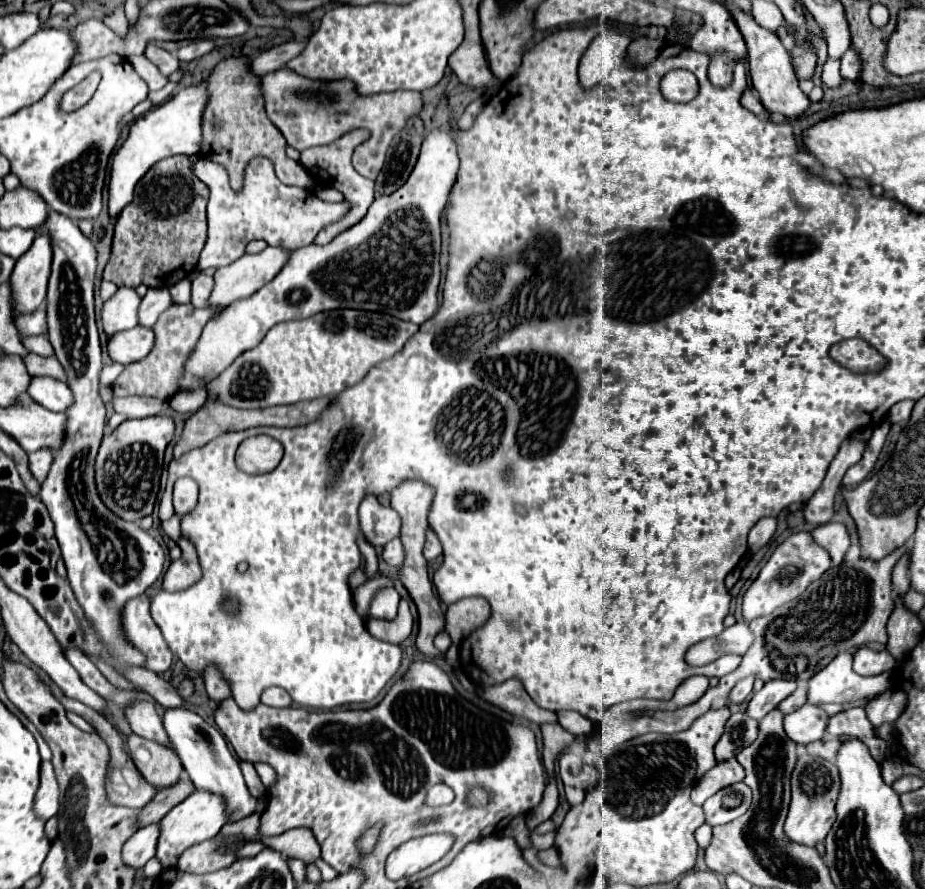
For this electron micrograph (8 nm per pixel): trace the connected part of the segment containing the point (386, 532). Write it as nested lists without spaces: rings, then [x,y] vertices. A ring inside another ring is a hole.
[[[374,494],[364,496],[360,504],[360,530],[370,544],[384,546],[400,534],[400,528],[402,524],[396,510],[380,506]]]

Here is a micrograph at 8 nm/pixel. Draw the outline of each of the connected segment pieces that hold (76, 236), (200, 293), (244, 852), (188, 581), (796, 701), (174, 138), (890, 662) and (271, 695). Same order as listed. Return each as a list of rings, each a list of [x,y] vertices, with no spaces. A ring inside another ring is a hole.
[[[50,210],[48,222],[44,224],[46,232],[52,238],[52,276],[48,282],[48,298],[46,298],[46,308],[48,308],[48,340],[56,350],[56,358],[66,370],[68,376],[68,386],[74,394],[74,404],[72,410],[68,410],[68,442],[56,452],[54,464],[50,468],[48,478],[44,480],[44,486],[40,490],[40,500],[46,504],[50,518],[56,526],[56,538],[62,550],[62,558],[66,562],[68,570],[68,582],[76,594],[76,600],[80,602],[86,618],[92,622],[96,634],[100,640],[106,644],[108,652],[116,658],[116,662],[122,668],[130,666],[146,666],[146,656],[132,646],[122,628],[122,608],[126,606],[126,600],[136,598],[146,592],[164,572],[164,550],[162,546],[150,536],[146,530],[142,530],[136,522],[126,522],[118,518],[108,506],[104,506],[98,490],[96,490],[96,480],[94,480],[94,470],[96,470],[96,454],[104,438],[104,426],[106,426],[106,408],[104,402],[98,394],[98,376],[102,370],[102,346],[100,346],[100,336],[98,336],[98,326],[96,326],[96,316],[94,316],[94,272],[96,272],[96,250],[92,242],[80,232],[80,228],[70,220],[64,218],[62,214],[56,214]]]
[[[200,274],[192,282],[192,306],[196,308],[208,308],[210,306],[210,294],[214,290],[214,278]]]
[[[250,842],[250,844],[242,844],[238,848],[238,858],[246,858],[246,856],[256,856],[262,848],[266,848],[262,842]]]
[[[180,536],[178,546],[182,548],[182,560],[170,564],[168,572],[164,574],[164,582],[162,582],[162,588],[172,590],[172,592],[186,590],[188,586],[196,584],[202,574],[200,566],[198,566],[198,556],[196,556],[194,544],[186,536]]]
[[[804,686],[796,688],[786,700],[782,700],[782,702],[776,706],[776,710],[780,710],[782,714],[790,714],[790,712],[794,712],[796,708],[800,708],[802,704],[806,704],[806,688],[804,688]]]
[[[206,84],[198,86],[188,86],[182,88],[176,96],[166,100],[164,104],[152,108],[148,114],[140,116],[132,126],[130,134],[120,146],[120,150],[114,154],[112,160],[112,170],[110,170],[110,216],[116,218],[122,208],[132,202],[136,182],[160,160],[176,156],[176,154],[200,154],[202,148],[202,116],[206,110],[206,104],[210,102],[210,90]]]
[[[858,648],[854,654],[854,672],[860,676],[874,676],[882,674],[886,670],[894,668],[894,658],[884,650],[884,652],[874,652],[870,648]]]
[[[266,688],[260,696],[260,702],[268,704],[268,706],[274,706],[274,708],[286,708],[286,706],[292,704],[292,698],[282,688]]]

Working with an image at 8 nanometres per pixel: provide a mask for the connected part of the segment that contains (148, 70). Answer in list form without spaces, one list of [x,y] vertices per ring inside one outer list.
[[[130,56],[128,58],[134,66],[134,70],[142,76],[142,80],[148,84],[148,88],[152,92],[162,90],[168,84],[168,78],[158,70],[158,66],[154,66],[146,56]]]

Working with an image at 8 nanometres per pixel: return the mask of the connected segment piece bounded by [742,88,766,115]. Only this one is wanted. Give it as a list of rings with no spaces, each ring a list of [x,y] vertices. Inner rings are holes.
[[[748,88],[748,90],[744,92],[744,96],[742,96],[742,104],[744,104],[748,110],[752,110],[756,115],[764,114],[764,112],[766,112],[764,106],[760,104],[760,100],[756,98],[756,94],[754,94],[750,88]]]

